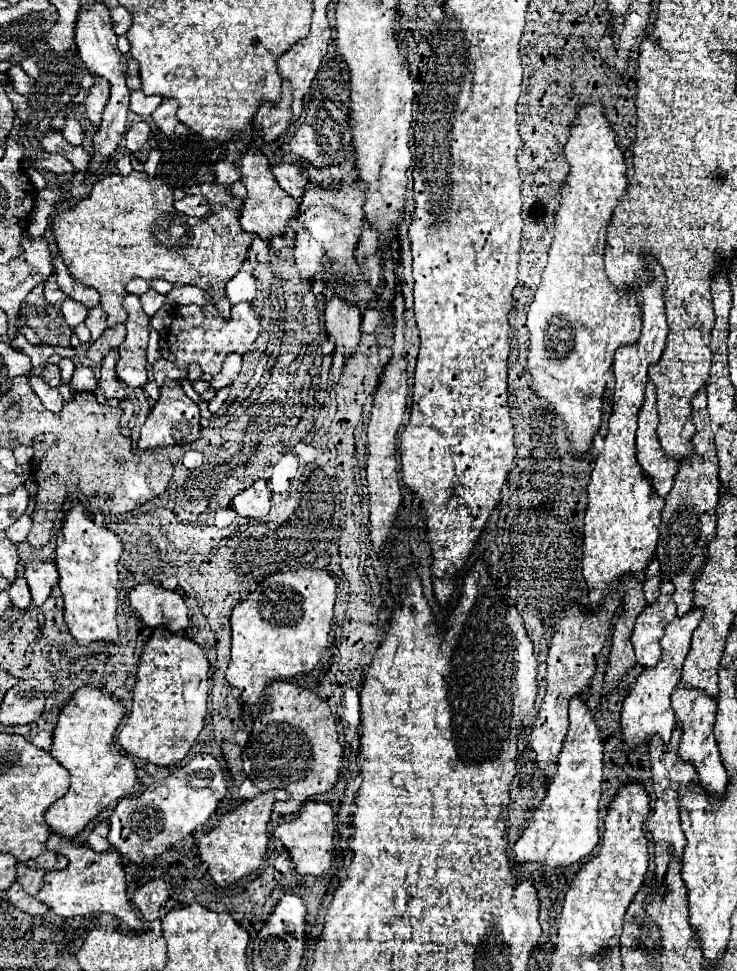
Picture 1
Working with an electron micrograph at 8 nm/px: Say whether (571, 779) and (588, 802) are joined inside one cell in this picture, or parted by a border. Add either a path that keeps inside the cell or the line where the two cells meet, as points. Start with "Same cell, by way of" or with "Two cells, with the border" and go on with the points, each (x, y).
Same cell, by way of (583, 788)

